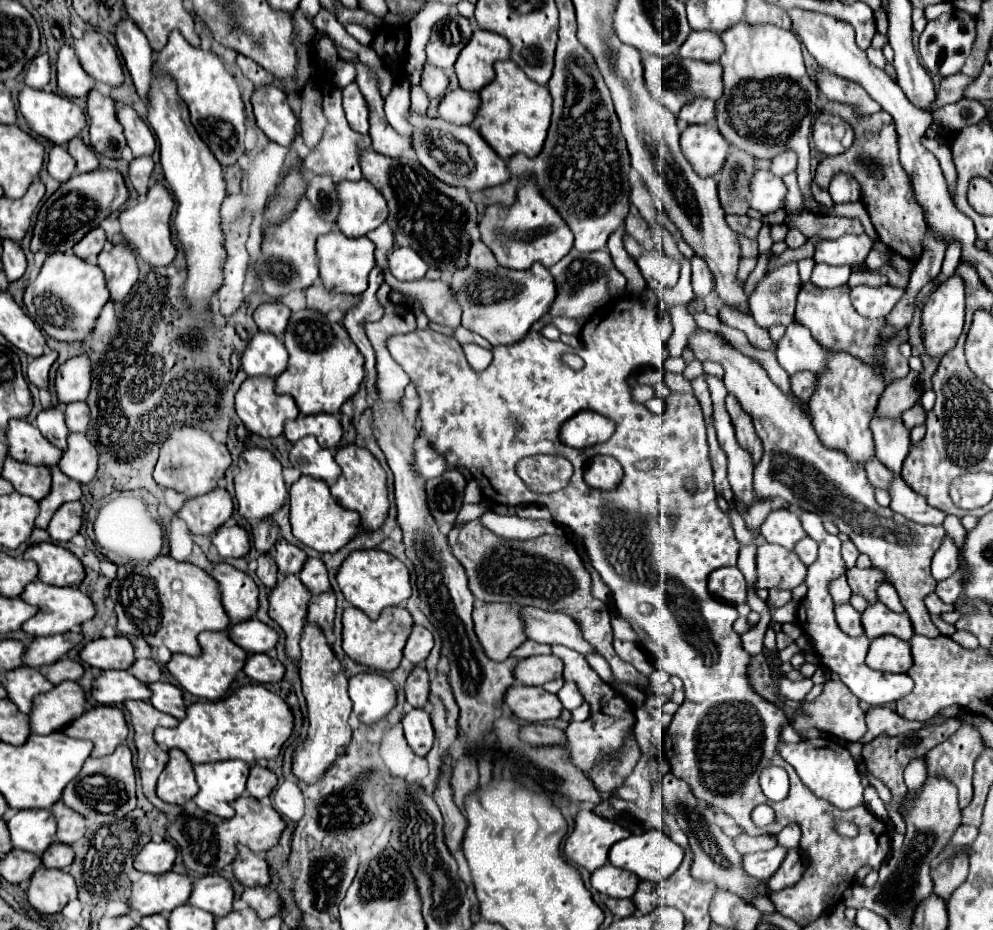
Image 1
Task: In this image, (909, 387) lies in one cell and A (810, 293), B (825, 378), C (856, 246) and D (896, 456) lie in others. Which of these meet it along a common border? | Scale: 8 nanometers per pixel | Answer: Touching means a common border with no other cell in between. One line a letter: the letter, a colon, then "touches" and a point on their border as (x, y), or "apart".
A: touches (899, 379)
B: touches (878, 401)
C: apart
D: touches (886, 417)

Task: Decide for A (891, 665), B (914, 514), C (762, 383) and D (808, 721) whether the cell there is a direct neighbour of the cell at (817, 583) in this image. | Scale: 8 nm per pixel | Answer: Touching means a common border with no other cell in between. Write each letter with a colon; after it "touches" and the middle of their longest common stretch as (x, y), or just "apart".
A: touches (879, 669)
B: apart
C: touches (814, 513)
D: touches (849, 690)

